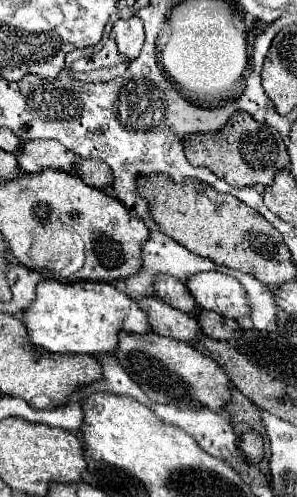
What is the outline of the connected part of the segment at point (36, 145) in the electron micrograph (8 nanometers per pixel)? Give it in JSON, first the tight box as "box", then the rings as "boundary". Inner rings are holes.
{"box":[17,140,77,174],"boundary":[[[27,140],[23,142],[23,152],[19,152],[17,160],[19,168],[29,174],[35,174],[43,168],[71,172],[77,156],[63,148],[63,144],[57,140]]]}

